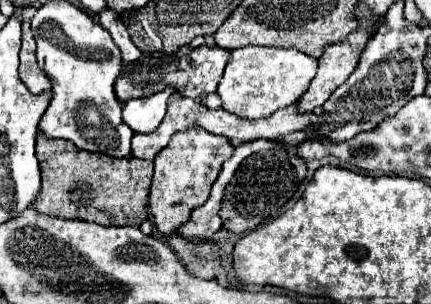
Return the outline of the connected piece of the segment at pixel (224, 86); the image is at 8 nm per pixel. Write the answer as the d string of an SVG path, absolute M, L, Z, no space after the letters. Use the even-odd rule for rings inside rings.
M240 47L230 51L228 65L224 69L224 77L218 85L218 95L222 97L224 109L246 119L262 119L270 117L274 111L284 109L296 103L308 89L310 81L314 79L318 69L318 61L312 57L296 51L296 49L276 49L276 47ZM272 57L304 57L304 71L302 67L272 63Z

